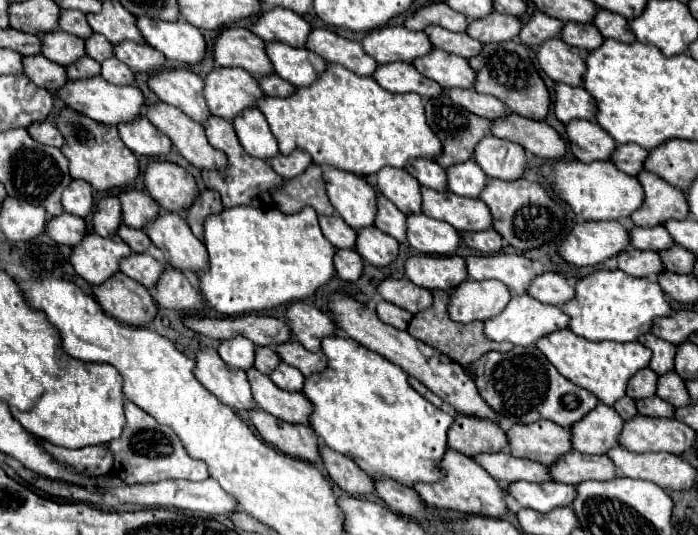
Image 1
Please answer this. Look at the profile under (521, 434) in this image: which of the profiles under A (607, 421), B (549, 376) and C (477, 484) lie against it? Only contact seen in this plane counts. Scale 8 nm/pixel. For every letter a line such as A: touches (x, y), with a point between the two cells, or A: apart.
A: touches (570, 439)
B: touches (539, 419)
C: apart

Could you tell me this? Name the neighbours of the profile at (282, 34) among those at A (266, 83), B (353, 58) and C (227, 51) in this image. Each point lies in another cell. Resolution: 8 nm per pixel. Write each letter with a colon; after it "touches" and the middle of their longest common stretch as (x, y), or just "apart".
A: apart
B: touches (307, 37)
C: touches (256, 35)

